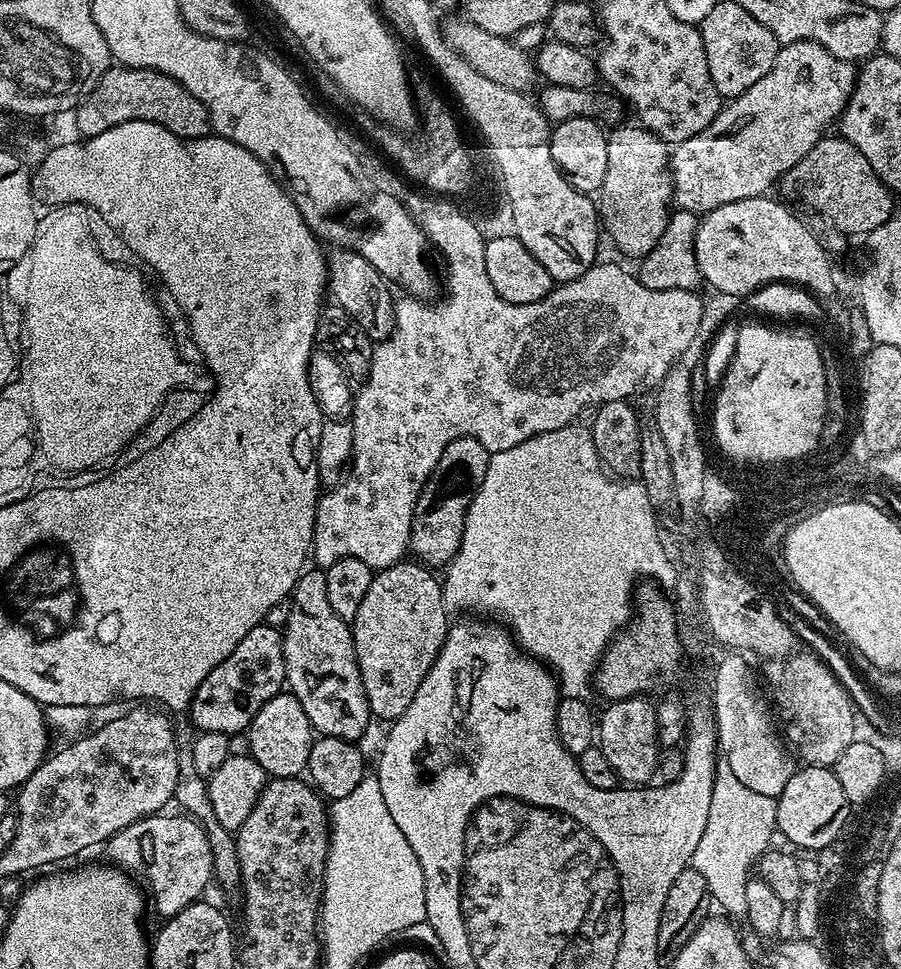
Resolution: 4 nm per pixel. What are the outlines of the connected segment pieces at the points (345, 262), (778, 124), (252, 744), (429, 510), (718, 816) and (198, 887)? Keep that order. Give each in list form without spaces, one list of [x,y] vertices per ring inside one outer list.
[[[333,247],[331,251],[326,256],[327,295],[339,308],[348,312],[350,318],[358,322],[358,326],[362,326],[362,330],[373,342],[388,339],[396,331],[396,300],[394,295],[392,296],[393,289],[389,281],[385,280],[384,275],[378,270],[374,270],[374,266],[370,266],[370,262],[362,258],[362,254],[349,248]]]
[[[803,40],[781,47],[774,58],[774,66],[750,90],[729,99],[721,107],[714,122],[706,126],[694,138],[686,138],[670,152],[672,169],[672,195],[677,209],[703,214],[726,202],[742,202],[742,198],[763,196],[768,187],[775,185],[781,176],[798,166],[819,140],[824,139],[828,128],[839,121],[848,105],[850,94],[856,85],[858,68],[853,61],[843,60],[818,42]]]
[[[282,690],[274,698],[270,698],[266,706],[262,706],[258,714],[254,714],[246,733],[250,755],[269,777],[299,777],[307,769],[314,729],[310,718],[306,718],[306,710],[302,710],[302,702],[298,702],[298,698],[291,691]]]
[[[476,436],[454,438],[454,442],[442,450],[438,466],[434,466],[430,478],[424,483],[424,491],[420,493],[412,519],[408,546],[419,563],[440,570],[452,561],[454,554],[458,554],[466,514],[474,494],[482,486],[482,478],[486,478],[489,455],[486,446],[482,446]]]
[[[717,763],[714,794],[710,794],[710,815],[706,817],[706,830],[702,830],[702,839],[698,841],[698,850],[694,850],[690,866],[706,878],[709,897],[717,900],[729,917],[746,917],[748,867],[751,864],[753,867],[769,851],[771,844],[768,843],[777,832],[776,797],[749,790],[728,764]]]
[[[187,814],[166,815],[150,815],[134,821],[106,841],[108,856],[112,859],[109,861],[152,887],[150,904],[156,907],[160,918],[178,914],[186,906],[197,903],[208,883],[214,880],[210,842],[203,825]]]

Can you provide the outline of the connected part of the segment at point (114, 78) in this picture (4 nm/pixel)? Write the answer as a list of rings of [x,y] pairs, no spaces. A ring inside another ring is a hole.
[[[109,67],[94,86],[90,95],[85,96],[74,109],[76,128],[81,137],[97,136],[102,130],[110,130],[122,122],[141,120],[154,122],[184,140],[202,138],[212,132],[210,114],[206,106],[186,86],[174,78],[149,68]]]

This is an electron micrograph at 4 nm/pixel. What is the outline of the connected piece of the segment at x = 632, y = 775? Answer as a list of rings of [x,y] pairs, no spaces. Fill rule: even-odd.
[[[647,695],[627,697],[625,700],[611,701],[608,709],[598,716],[598,747],[602,754],[606,754],[606,762],[614,766],[617,781],[628,786],[644,786],[655,777],[656,763],[660,760],[661,747],[658,738],[658,718],[656,717],[656,704],[648,701]]]

